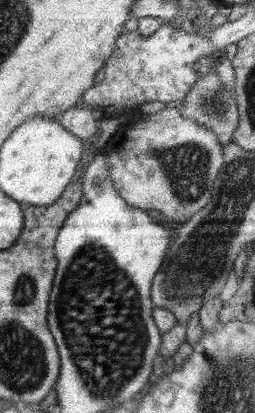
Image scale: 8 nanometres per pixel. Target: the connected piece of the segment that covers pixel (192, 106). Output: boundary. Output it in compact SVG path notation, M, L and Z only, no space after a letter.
M212 67L207 75L199 75L191 91L175 105L183 116L209 126L223 145L232 141L237 129L239 105L234 91L225 91L221 84L216 67Z

